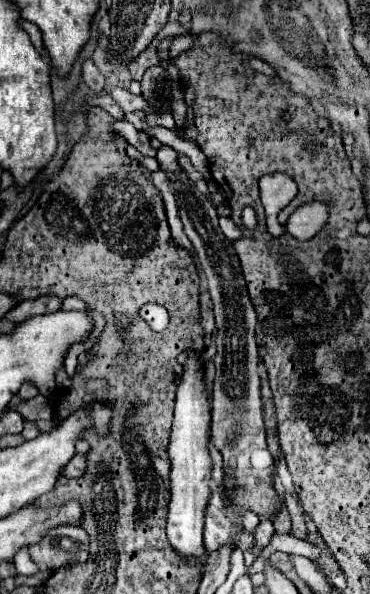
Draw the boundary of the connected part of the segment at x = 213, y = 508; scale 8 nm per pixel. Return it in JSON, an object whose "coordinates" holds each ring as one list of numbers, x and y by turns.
{"coordinates":[[218,490,212,492,208,506,206,506,206,516,204,516,204,548,206,556,226,544,234,542,234,546,242,552,250,552,254,548,254,536,248,534,246,530,238,528,230,518,228,518,228,506]]}

